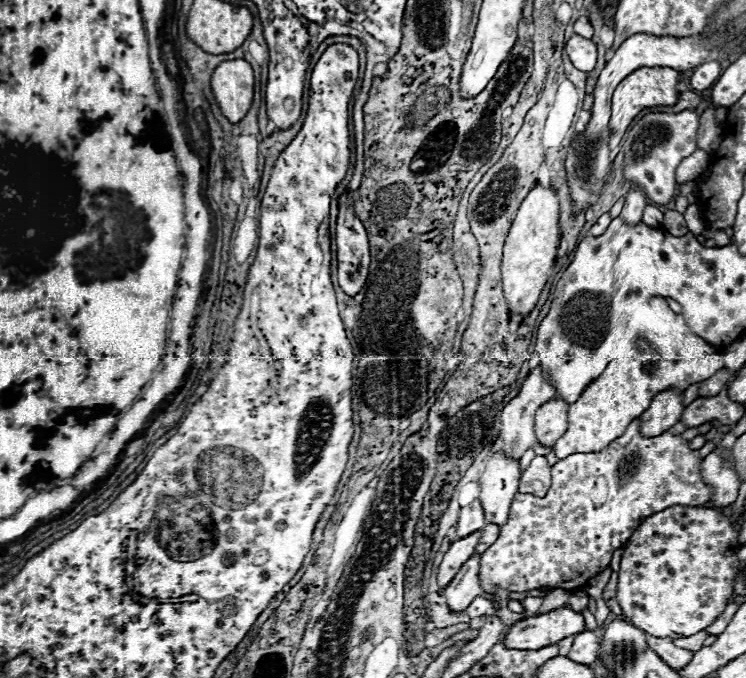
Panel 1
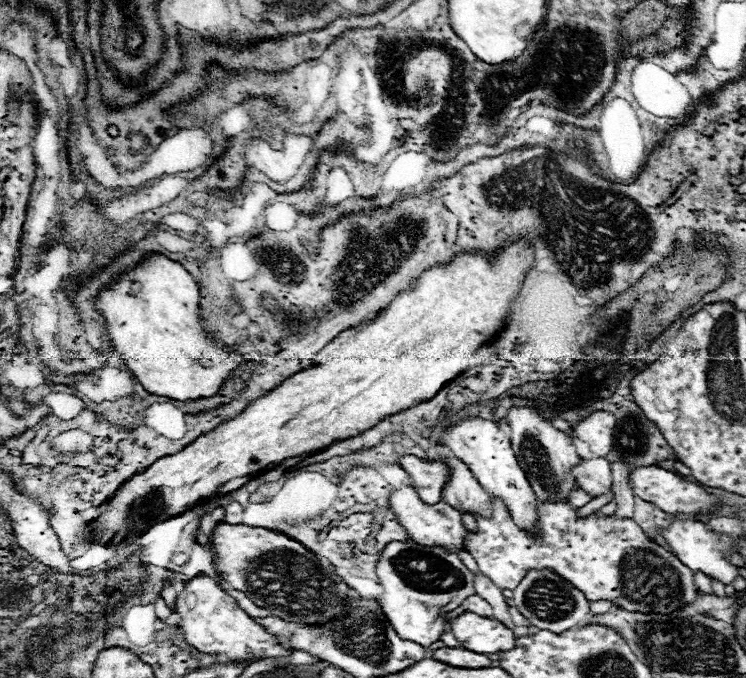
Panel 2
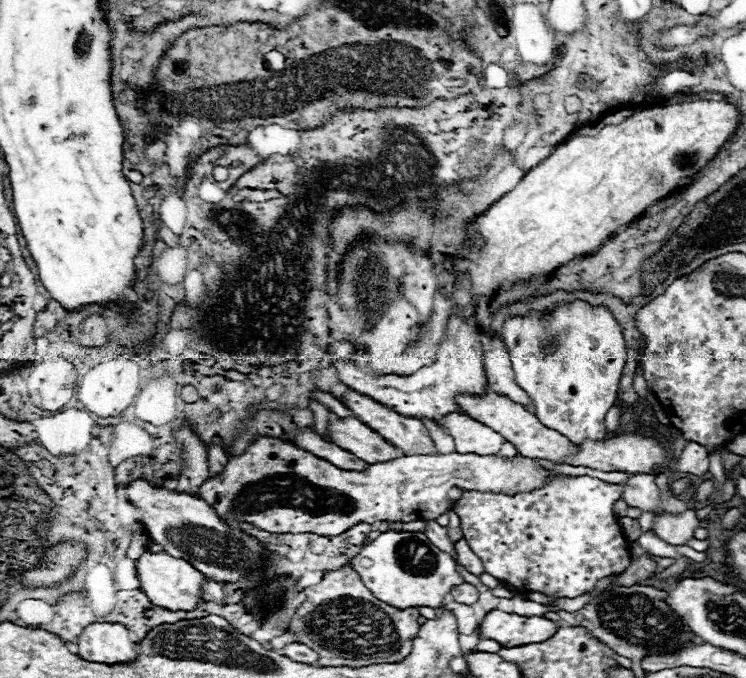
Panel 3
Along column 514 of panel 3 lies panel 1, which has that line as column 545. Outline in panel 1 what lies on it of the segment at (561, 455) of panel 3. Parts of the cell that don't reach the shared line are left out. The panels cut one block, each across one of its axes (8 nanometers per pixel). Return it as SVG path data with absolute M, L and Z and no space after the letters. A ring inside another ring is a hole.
M552 398L540 406L540 410L536 414L534 430L536 430L536 438L542 446L552 448L556 444L556 438L560 438L560 434L564 434L564 426L568 424L566 414L568 414L568 404L562 402L560 398Z

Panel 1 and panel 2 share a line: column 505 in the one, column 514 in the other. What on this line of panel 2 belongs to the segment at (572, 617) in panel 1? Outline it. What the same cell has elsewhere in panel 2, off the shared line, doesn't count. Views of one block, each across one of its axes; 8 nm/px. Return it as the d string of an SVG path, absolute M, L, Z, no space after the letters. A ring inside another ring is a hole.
M464 612L448 622L448 628L456 640L476 654L494 654L500 650L510 650L516 638L510 628L492 618L482 618L472 612Z

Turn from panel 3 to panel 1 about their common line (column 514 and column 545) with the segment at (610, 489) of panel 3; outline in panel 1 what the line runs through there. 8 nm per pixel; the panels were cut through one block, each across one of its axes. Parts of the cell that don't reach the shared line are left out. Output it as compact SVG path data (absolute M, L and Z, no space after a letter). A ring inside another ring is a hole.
M632 420L630 426L626 428L626 432L616 438L608 448L604 448L602 452L588 452L588 454L572 454L564 460L558 460L554 466L552 466L552 486L550 490L546 492L544 498L538 498L538 496L532 496L532 494L522 494L518 492L512 500L512 506L510 506L510 516L508 516L508 522L500 528L500 536L498 540L482 554L482 560L480 560L480 580L482 580L482 588L484 590L494 590L496 586L500 588L506 588L510 592L528 592L528 590L538 590L538 588L562 588L562 590L568 590L568 592L574 592L582 586L588 584L588 580L592 580L596 574L600 574L602 570L608 568L610 560L612 560L612 552L622 548L628 538L632 536L632 532L636 530L636 526L640 524L642 518L648 518L660 510L666 510L670 506L704 506L710 496L712 496L712 488L706 486L702 480L700 480L700 460L698 460L698 450L690 450L690 442L682 440L680 436L672 436L670 432L664 432L660 436L654 436L654 438L644 438L640 436L638 432L640 428L640 420Z

